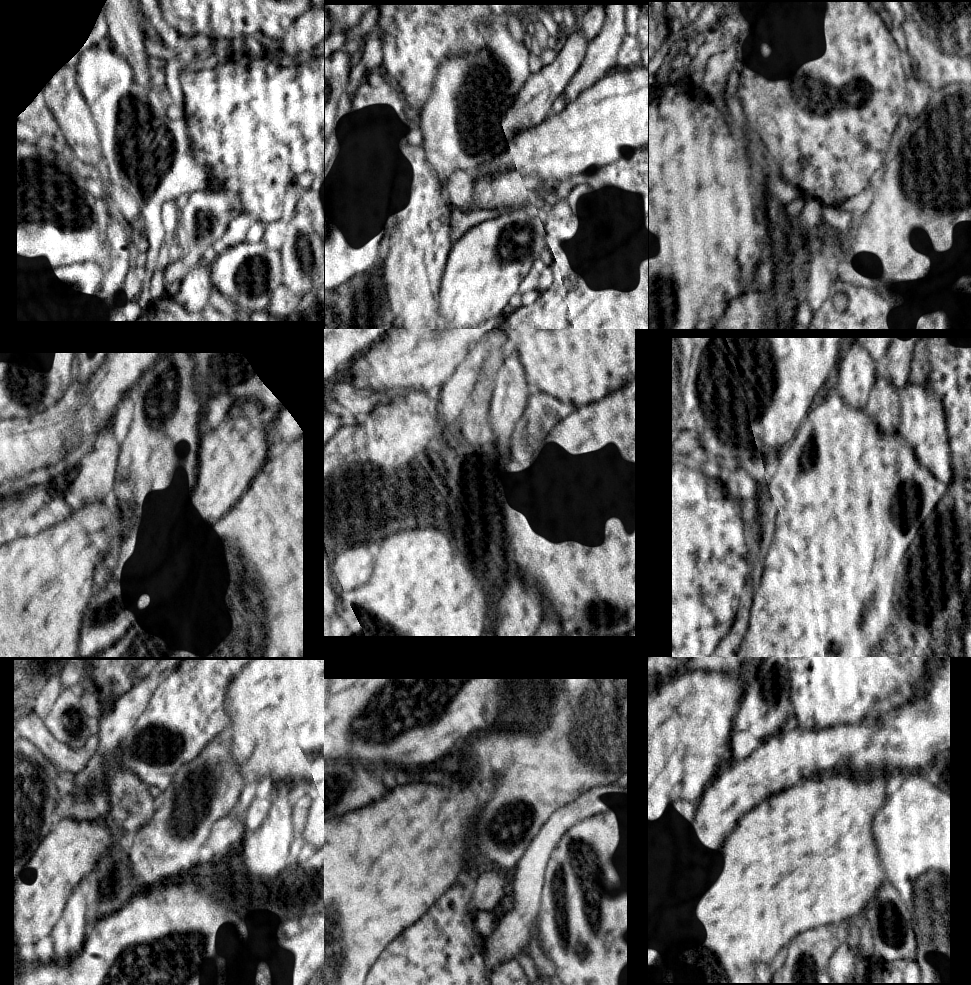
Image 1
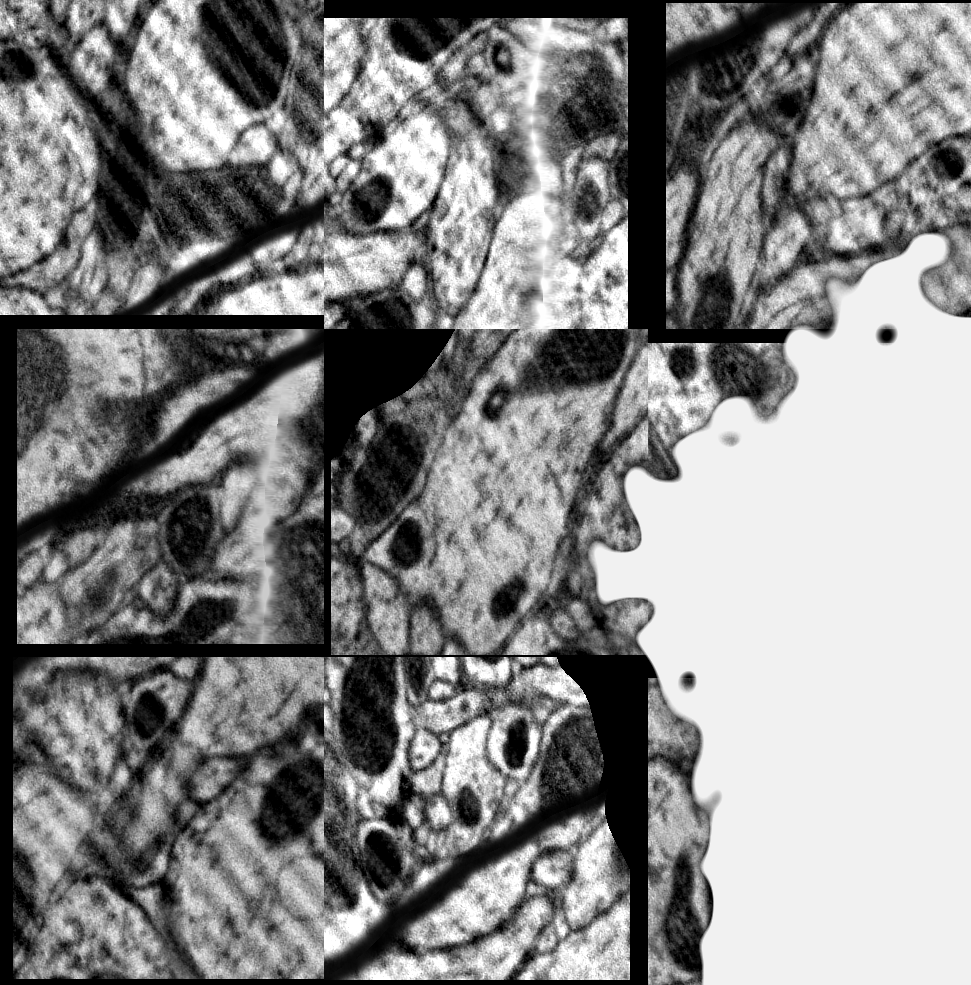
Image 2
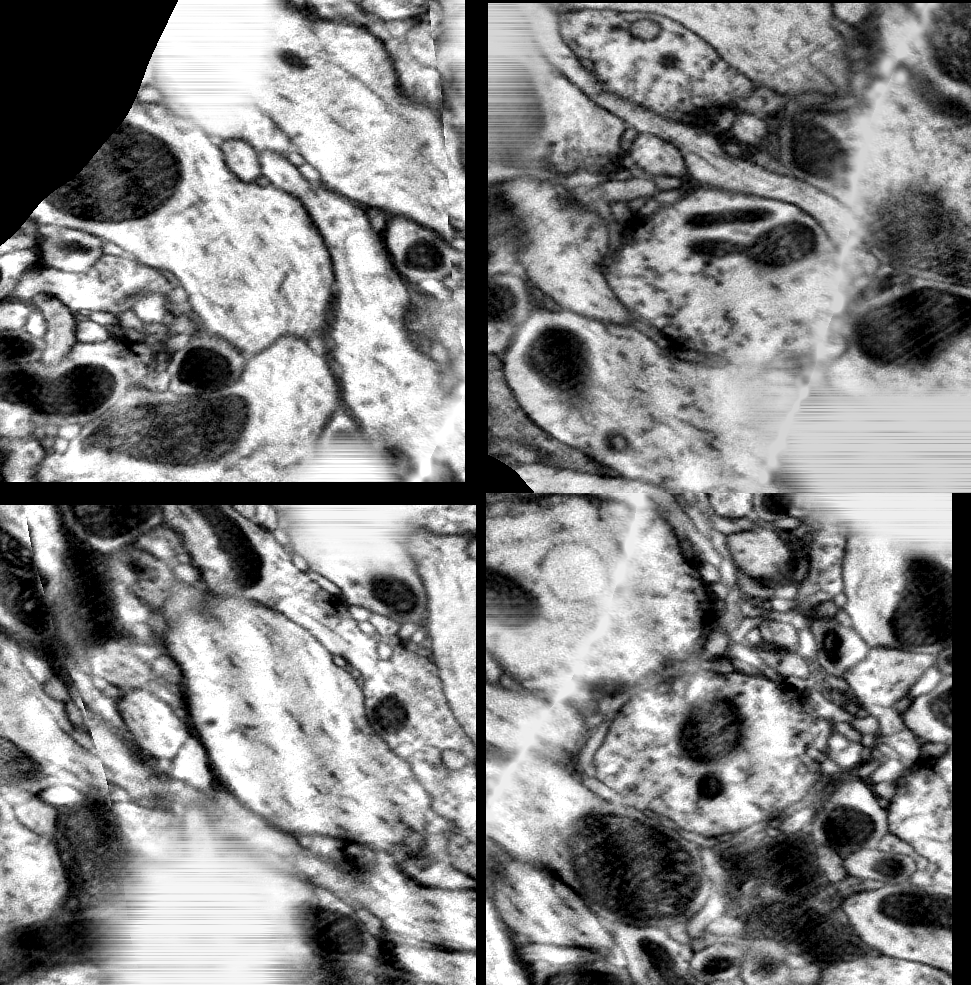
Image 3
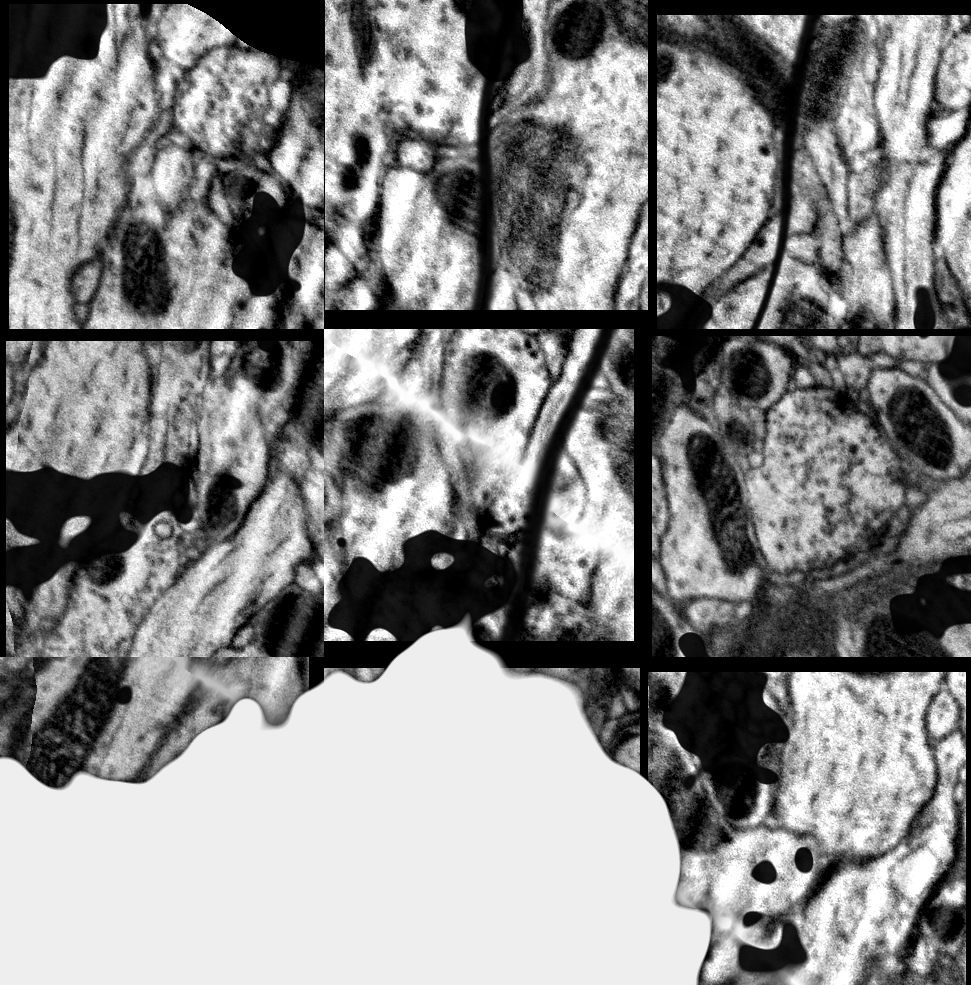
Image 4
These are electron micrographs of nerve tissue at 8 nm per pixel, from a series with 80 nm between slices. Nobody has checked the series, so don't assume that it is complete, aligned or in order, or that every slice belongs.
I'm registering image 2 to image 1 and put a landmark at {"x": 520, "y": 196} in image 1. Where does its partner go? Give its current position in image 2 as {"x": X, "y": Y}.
{"x": 352, "y": 254}

